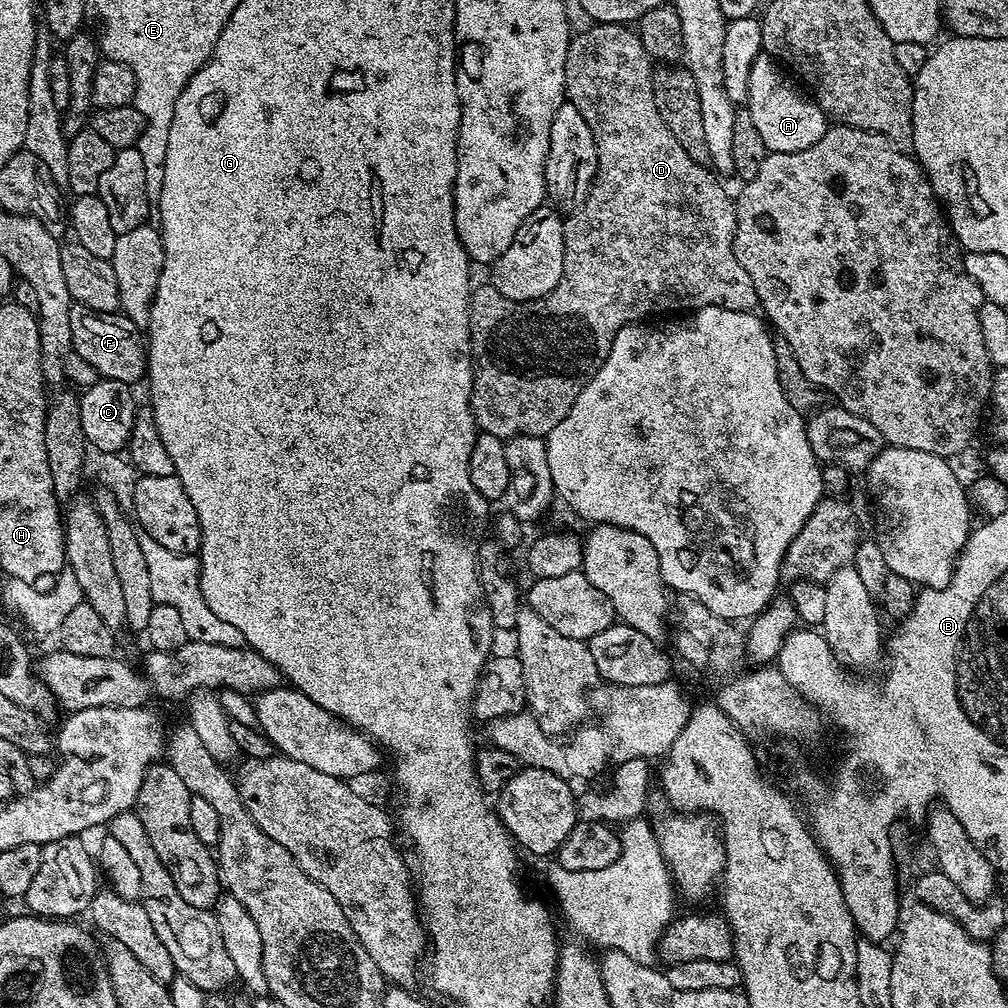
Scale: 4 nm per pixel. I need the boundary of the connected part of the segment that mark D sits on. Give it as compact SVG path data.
M593 23L585 32L580 32L571 37L568 42L568 53L566 54L566 74L564 75L564 91L566 93L567 103L578 106L578 114L582 114L582 118L586 118L586 122L590 126L590 130L594 134L594 142L596 143L596 176L592 179L592 188L588 191L586 202L581 208L575 209L565 219L564 222L564 265L562 266L562 278L558 278L558 286L550 294L546 294L537 300L511 300L502 294L498 294L498 290L491 286L473 287L472 299L468 301L468 321L470 322L470 338L472 339L472 359L475 364L475 371L472 374L472 417L476 420L477 429L486 434L494 434L500 440L507 442L511 436L539 436L547 437L550 430L554 430L554 426L558 426L558 422L562 422L562 418L566 418L566 414L570 410L570 406L574 406L574 402L578 398L578 394L582 394L582 390L586 386L586 382L590 382L590 378L594 378L594 374L598 374L600 367L606 362L606 354L610 354L610 346L614 342L614 338L618 334L618 330L622 330L622 326L633 322L640 322L645 319L647 312L680 312L679 314L687 313L689 310L698 308L725 308L726 310L738 310L739 312L752 312L757 307L758 301L756 291L754 290L754 282L750 282L750 274L746 274L746 270L742 270L742 262L738 262L738 258L734 254L734 238L736 237L736 205L733 197L728 197L728 192L719 184L717 173L709 170L705 165L694 162L694 158L690 158L690 154L686 154L686 150L682 150L682 142L678 142L678 138L674 138L674 134L670 134L666 122L662 122L662 114L658 114L658 106L654 106L654 94L652 93L652 73L654 71L653 61L648 55L648 51L642 46L639 35L631 27L622 24L597 24Z

